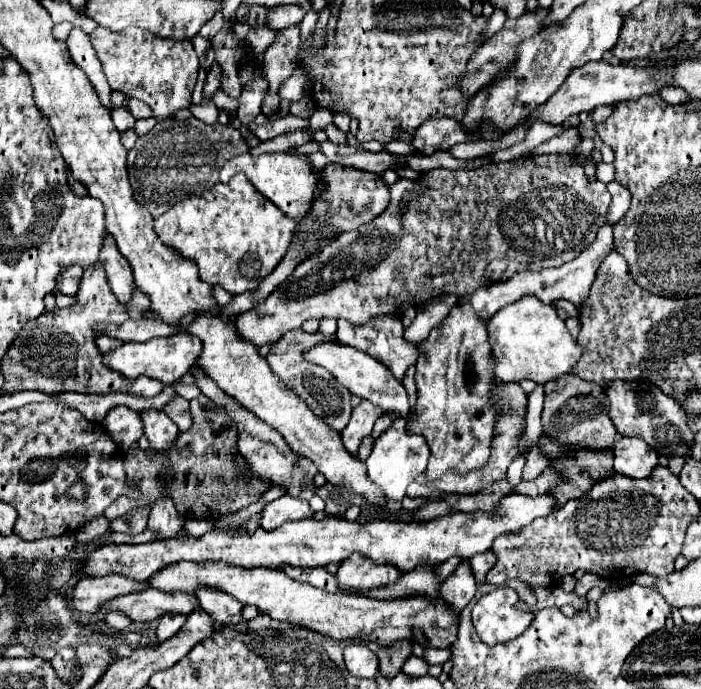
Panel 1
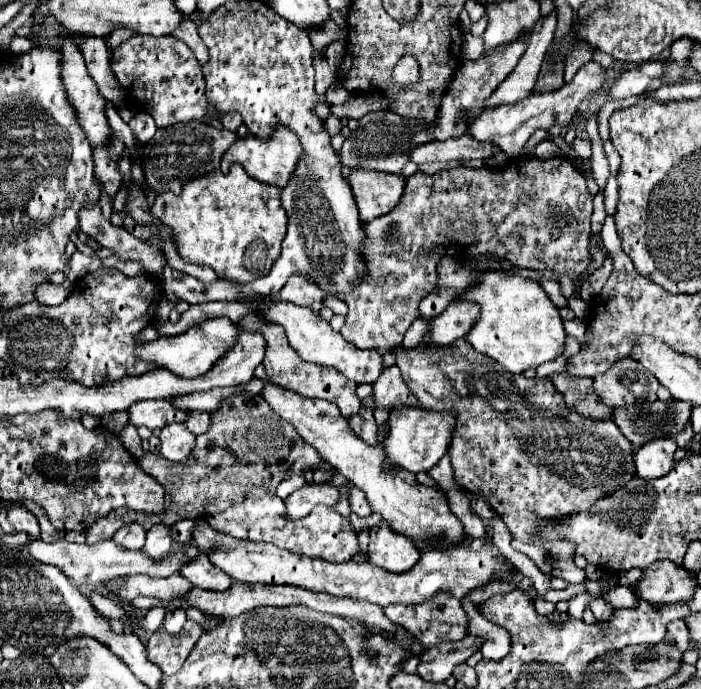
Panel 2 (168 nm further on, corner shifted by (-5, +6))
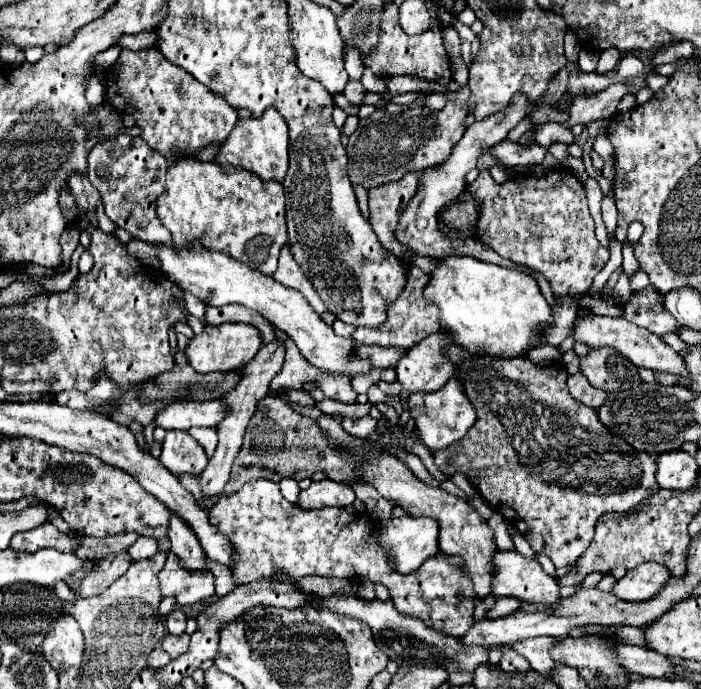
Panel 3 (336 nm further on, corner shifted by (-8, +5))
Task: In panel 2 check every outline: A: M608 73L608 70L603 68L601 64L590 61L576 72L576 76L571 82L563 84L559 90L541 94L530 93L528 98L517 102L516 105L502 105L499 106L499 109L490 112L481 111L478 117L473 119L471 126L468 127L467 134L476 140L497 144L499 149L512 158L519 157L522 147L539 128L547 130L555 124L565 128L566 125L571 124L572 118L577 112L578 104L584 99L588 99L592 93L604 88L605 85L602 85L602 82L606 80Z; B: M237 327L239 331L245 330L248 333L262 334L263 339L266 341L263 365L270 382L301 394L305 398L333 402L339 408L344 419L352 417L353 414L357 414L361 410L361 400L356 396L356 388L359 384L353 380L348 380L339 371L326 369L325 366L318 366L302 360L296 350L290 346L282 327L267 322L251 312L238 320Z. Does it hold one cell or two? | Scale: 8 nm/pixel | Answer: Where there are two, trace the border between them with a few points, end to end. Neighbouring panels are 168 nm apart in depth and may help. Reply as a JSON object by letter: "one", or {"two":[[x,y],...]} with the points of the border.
{"A":"one","B":"one"}

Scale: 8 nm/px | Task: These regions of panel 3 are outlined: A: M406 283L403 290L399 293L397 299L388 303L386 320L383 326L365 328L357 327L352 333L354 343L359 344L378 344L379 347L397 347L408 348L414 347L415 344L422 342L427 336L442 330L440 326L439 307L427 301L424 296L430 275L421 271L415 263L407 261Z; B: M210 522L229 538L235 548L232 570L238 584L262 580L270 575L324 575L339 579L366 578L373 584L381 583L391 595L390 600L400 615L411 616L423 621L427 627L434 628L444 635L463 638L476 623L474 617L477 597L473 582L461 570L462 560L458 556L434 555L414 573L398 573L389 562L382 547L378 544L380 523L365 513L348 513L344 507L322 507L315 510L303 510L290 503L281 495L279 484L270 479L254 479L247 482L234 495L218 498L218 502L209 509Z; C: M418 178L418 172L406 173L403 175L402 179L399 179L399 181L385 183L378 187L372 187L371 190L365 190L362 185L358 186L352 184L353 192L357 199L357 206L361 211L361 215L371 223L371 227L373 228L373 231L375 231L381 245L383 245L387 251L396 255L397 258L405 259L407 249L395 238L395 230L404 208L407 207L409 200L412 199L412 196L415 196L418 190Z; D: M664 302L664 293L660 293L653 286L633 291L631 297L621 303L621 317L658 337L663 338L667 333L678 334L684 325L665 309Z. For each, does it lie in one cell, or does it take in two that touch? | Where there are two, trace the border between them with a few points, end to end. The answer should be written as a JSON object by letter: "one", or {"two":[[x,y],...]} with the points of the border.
{"A":"one","B":"one","C":{"two":[[368,190],[367,205],[368,219]]},"D":"one"}

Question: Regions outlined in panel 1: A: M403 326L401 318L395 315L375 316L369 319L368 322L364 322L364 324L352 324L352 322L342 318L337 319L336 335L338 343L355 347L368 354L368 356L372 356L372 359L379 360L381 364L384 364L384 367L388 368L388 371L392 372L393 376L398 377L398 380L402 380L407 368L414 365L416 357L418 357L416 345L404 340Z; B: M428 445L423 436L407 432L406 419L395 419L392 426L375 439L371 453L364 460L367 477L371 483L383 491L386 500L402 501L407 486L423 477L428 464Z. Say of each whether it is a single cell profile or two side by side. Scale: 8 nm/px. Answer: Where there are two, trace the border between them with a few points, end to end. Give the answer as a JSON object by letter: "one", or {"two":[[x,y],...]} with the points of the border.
{"A":"one","B":"one"}

